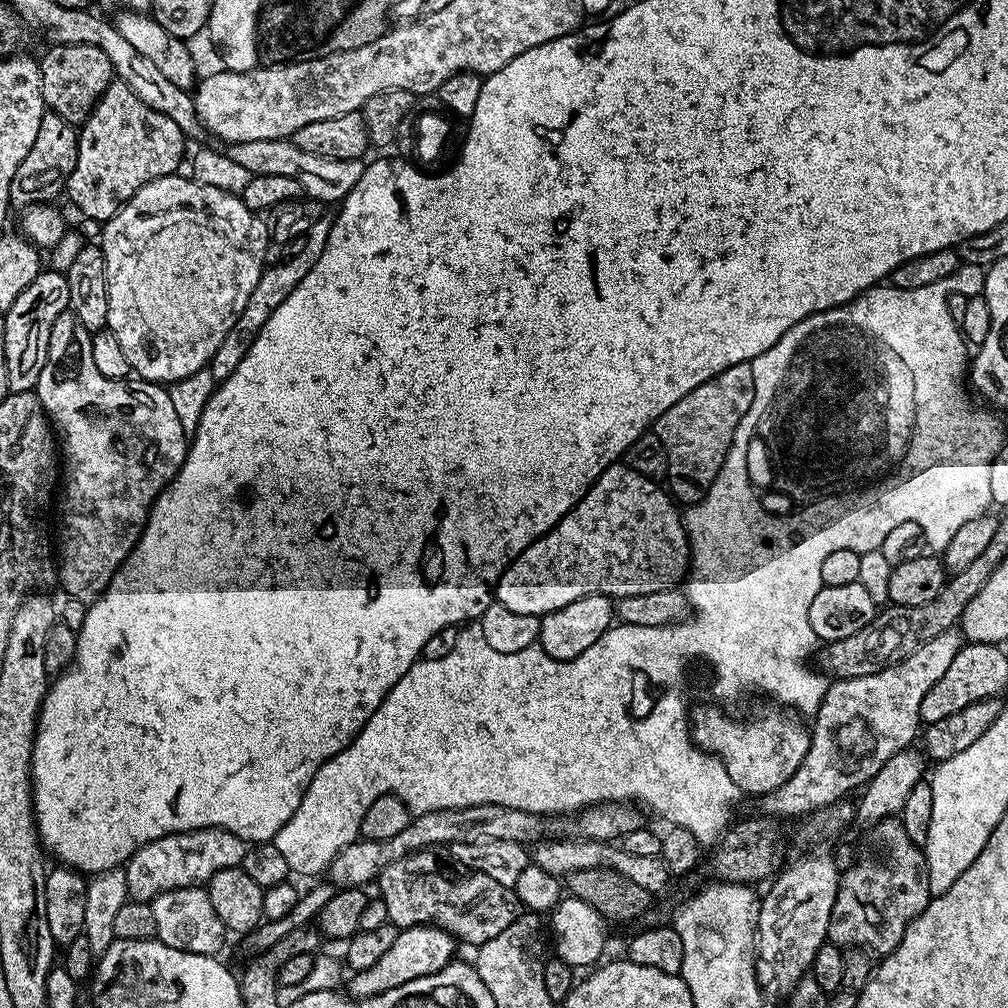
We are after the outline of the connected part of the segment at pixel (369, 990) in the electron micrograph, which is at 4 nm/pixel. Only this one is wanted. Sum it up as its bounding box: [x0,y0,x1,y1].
[351,924,458,998]

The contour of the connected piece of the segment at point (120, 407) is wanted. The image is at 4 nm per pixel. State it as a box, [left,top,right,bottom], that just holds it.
[35,311,189,598]

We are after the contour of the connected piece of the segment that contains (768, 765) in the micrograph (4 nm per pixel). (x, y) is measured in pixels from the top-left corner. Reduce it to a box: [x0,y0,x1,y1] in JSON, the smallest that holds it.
[690,706,810,798]

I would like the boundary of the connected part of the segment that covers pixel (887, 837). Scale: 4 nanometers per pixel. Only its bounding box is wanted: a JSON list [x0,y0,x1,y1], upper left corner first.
[828,818,933,958]

